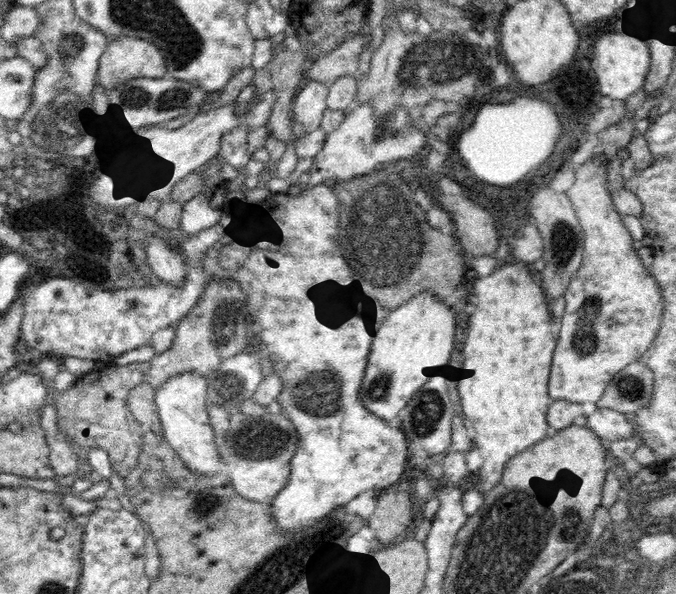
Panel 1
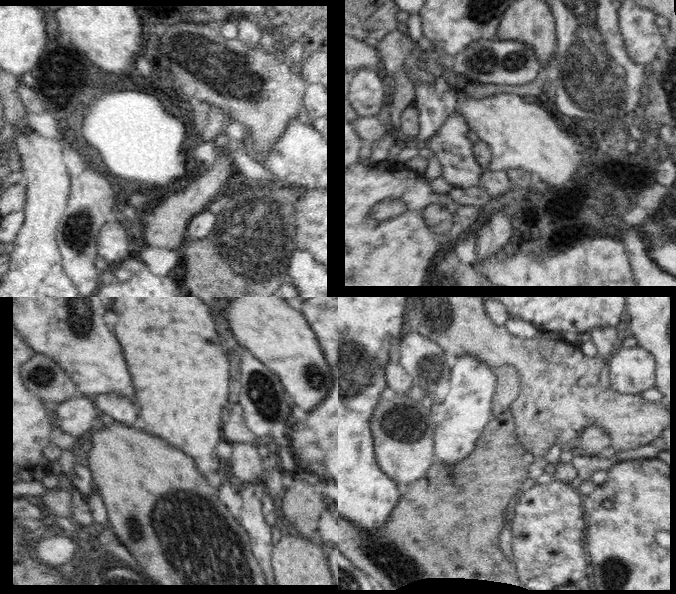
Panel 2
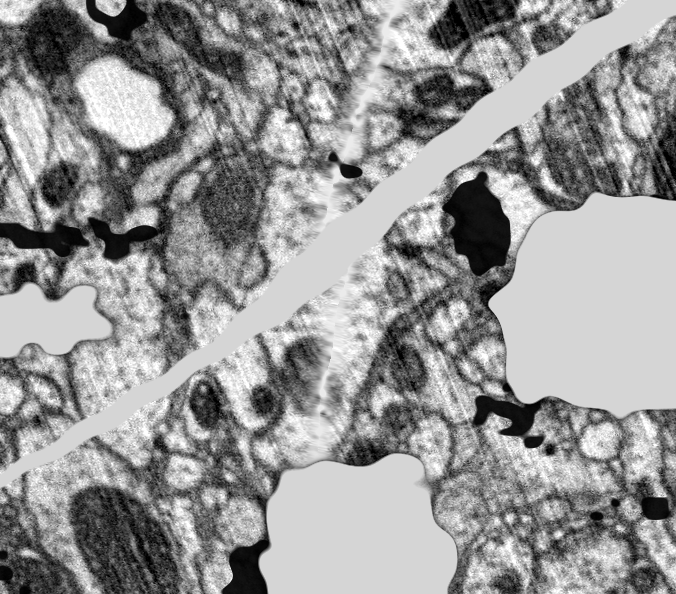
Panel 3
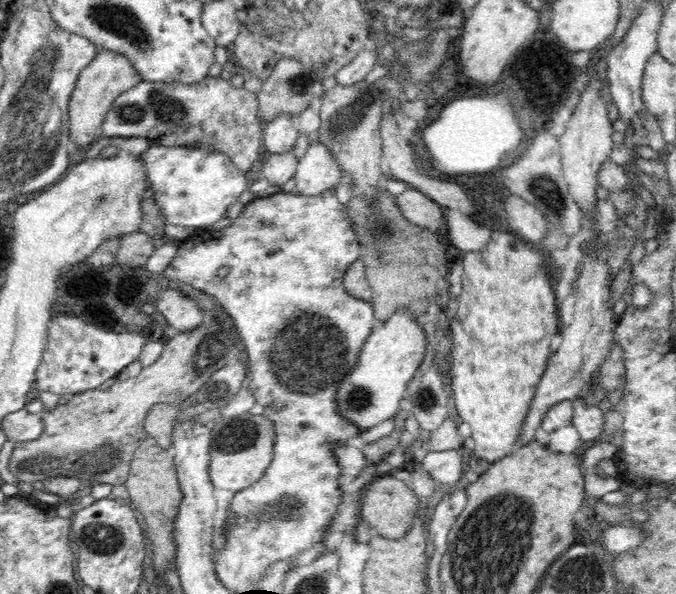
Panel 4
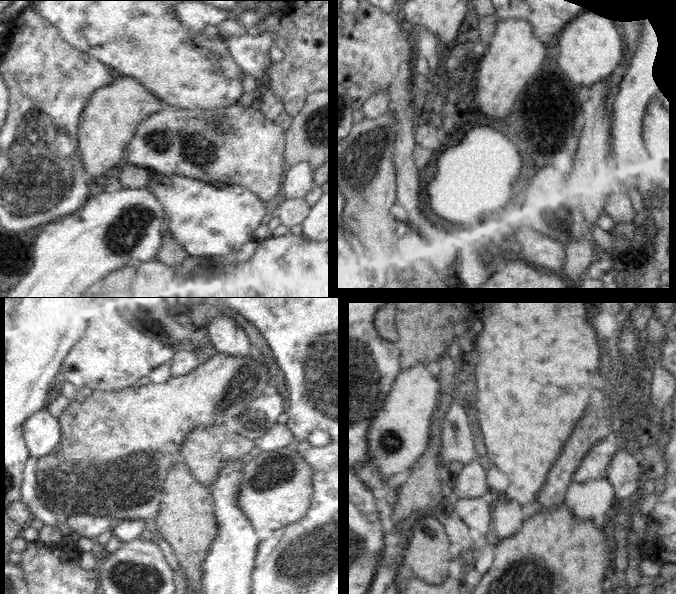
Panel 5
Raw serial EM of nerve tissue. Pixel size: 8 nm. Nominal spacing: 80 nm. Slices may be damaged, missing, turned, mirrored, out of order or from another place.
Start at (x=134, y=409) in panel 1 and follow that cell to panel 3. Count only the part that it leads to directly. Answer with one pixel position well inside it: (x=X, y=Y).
(x=467, y=442)

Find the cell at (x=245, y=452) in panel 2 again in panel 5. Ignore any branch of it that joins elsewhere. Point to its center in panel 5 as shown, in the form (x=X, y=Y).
(x=477, y=515)

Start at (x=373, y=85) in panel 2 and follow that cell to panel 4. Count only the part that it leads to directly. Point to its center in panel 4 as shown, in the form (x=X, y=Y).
(x=281, y=134)

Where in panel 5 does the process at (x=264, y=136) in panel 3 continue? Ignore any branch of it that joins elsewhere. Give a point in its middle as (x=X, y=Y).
(x=322, y=222)

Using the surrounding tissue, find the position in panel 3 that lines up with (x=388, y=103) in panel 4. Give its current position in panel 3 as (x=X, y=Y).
(x=211, y=75)

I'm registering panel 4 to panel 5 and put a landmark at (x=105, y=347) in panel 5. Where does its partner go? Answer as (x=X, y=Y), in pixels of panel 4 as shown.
(x=77, y=353)

